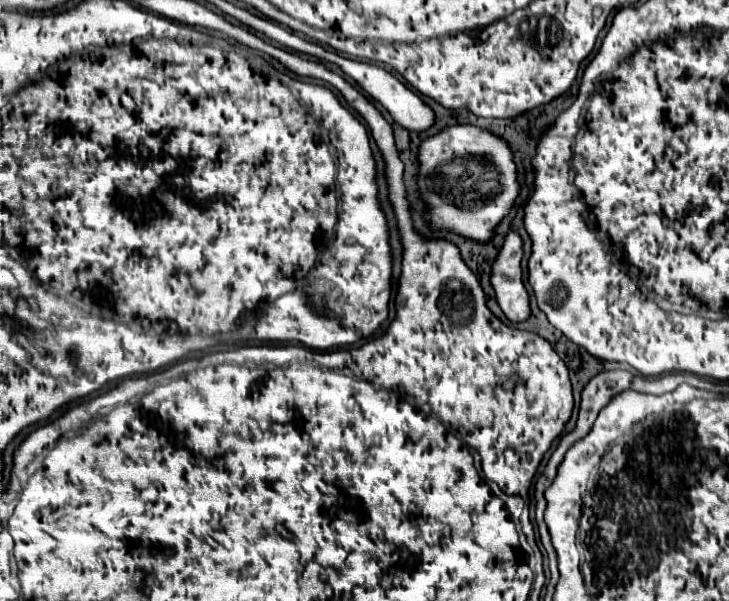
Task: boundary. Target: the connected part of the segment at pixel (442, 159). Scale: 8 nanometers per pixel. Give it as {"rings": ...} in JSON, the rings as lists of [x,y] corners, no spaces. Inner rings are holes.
{"rings":[[[471,124],[451,126],[421,144],[419,162],[419,188],[421,198],[427,202],[431,228],[449,228],[479,242],[491,240],[493,228],[519,194],[513,152],[507,142]]]}

